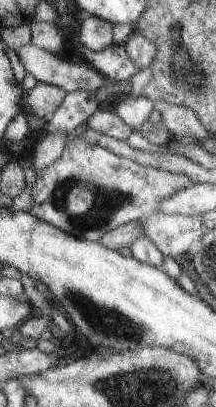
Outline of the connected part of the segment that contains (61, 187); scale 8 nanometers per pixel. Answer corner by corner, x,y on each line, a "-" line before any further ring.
74,137
66,143
66,147
54,163
36,172
31,187
33,204
29,212
36,219
49,223
67,234
98,242
107,231
130,220
137,220
150,212
156,212
162,198
194,184
196,183
184,176
140,165
125,157
114,155
99,145
92,145

